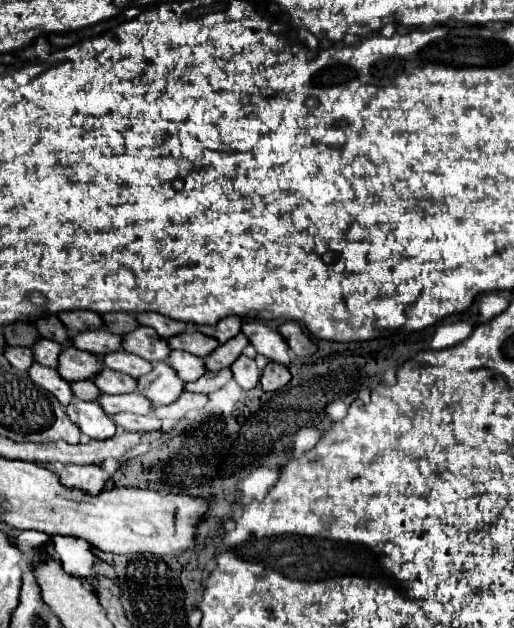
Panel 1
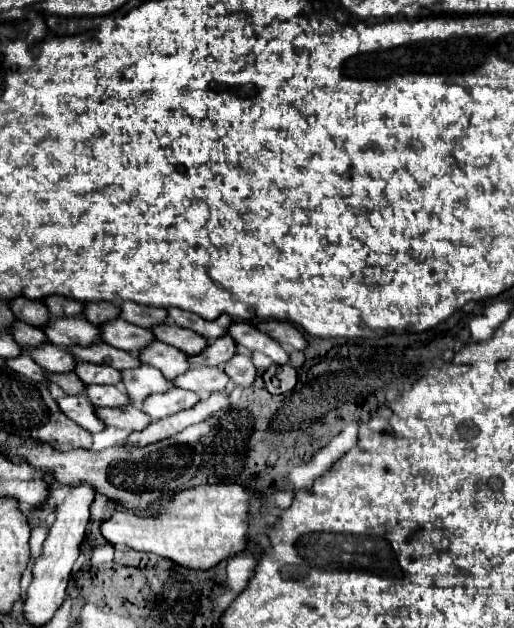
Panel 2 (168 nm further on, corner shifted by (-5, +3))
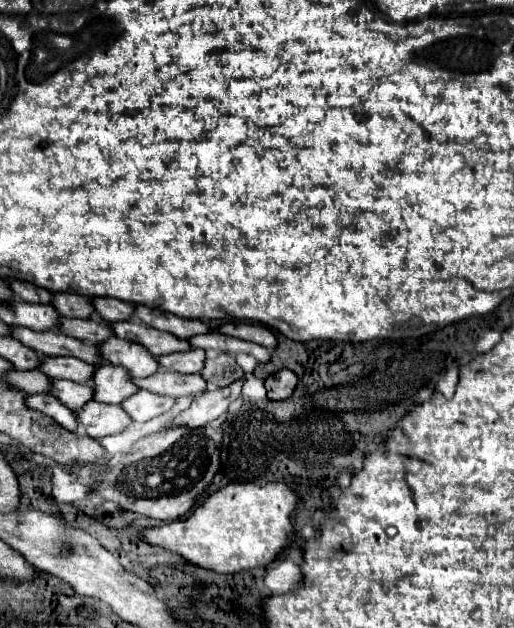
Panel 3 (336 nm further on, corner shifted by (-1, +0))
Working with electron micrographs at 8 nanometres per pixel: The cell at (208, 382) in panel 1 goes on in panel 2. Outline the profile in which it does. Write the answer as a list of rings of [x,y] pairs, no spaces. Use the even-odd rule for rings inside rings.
[[[195,366],[189,368],[185,374],[173,380],[177,388],[193,390],[193,392],[223,392],[229,378],[223,374],[223,368],[209,368],[209,366]]]

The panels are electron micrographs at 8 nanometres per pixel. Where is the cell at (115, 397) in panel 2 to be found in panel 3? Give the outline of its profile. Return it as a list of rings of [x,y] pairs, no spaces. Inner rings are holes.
[[[51,379],[51,395],[63,401],[63,405],[67,405],[71,411],[79,411],[87,401],[93,399],[93,389],[87,383]]]

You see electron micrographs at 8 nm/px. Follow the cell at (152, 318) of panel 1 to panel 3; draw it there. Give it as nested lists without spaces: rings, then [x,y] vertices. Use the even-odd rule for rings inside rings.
[[[91,297],[91,303],[99,315],[111,323],[111,321],[127,321],[133,315],[135,305],[127,305],[125,301],[115,301],[113,297]]]

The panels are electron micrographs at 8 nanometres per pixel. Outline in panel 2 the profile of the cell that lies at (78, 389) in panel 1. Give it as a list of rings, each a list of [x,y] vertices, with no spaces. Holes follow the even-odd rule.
[[[67,372],[67,374],[47,374],[47,378],[57,384],[63,392],[67,394],[83,394],[85,390],[85,382],[79,380],[79,376],[75,372]]]

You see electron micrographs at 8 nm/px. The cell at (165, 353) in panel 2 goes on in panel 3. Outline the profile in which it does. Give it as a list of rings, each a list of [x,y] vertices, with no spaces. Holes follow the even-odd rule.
[[[111,335],[111,339],[97,347],[99,355],[105,357],[107,363],[125,367],[131,377],[149,377],[159,369],[157,359],[149,351],[145,351],[141,345],[133,345],[131,341],[123,341],[115,335]]]

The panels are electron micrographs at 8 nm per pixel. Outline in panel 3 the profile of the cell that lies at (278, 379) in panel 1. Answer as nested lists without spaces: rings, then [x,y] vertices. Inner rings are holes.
[[[281,369],[281,371],[277,371],[265,379],[267,397],[271,401],[283,401],[283,399],[291,397],[295,385],[297,385],[297,375],[289,369]]]

